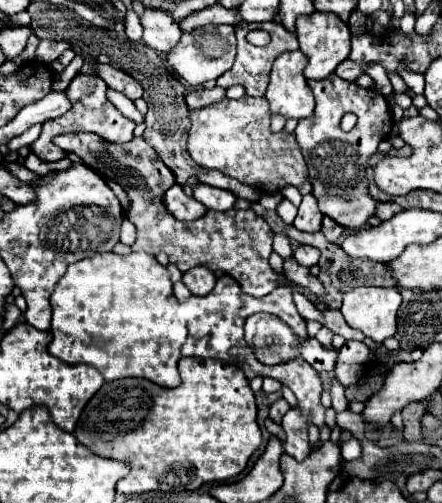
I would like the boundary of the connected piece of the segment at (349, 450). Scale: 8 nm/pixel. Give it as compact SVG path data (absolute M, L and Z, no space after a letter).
M349 438L349 440L345 440L343 444L341 444L341 456L343 456L343 460L353 460L353 458L357 458L357 456L361 456L361 444L359 444L359 440L357 438Z

